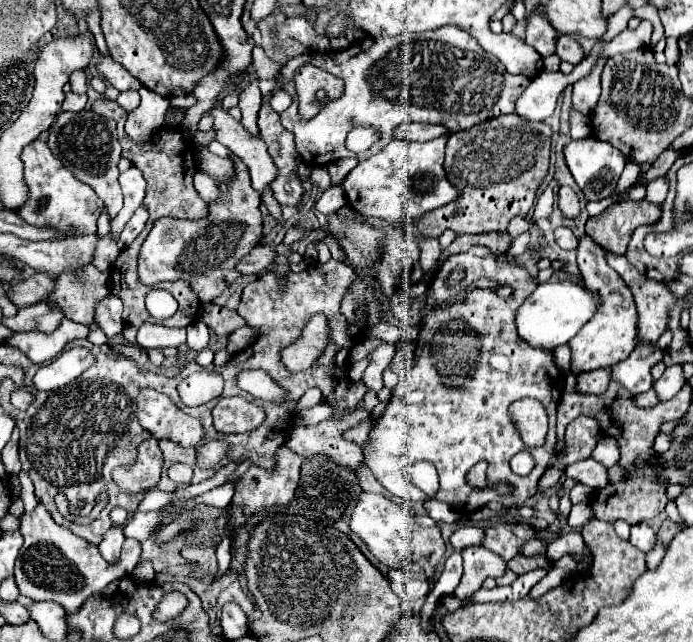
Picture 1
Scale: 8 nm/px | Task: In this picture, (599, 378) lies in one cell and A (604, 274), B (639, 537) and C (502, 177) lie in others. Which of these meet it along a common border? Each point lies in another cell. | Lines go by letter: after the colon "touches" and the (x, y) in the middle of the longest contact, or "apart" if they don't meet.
A: touches (593, 370)
B: apart
C: apart

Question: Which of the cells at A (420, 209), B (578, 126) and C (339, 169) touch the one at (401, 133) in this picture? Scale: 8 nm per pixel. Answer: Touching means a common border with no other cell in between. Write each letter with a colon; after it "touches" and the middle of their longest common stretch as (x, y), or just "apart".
A: touches (422, 141)
B: apart
C: apart

